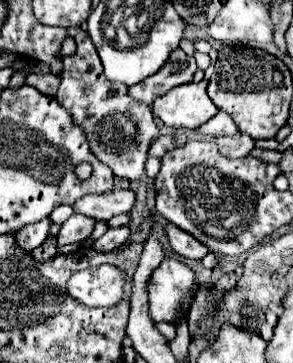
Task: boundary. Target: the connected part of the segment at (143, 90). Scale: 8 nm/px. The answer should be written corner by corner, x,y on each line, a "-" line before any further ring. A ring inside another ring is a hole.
177,48
159,72
155,72
149,78
133,84
129,88
129,96
151,106
155,96
163,96
165,92
169,92
175,86
193,82
195,70
197,70
195,58
187,56
181,48

